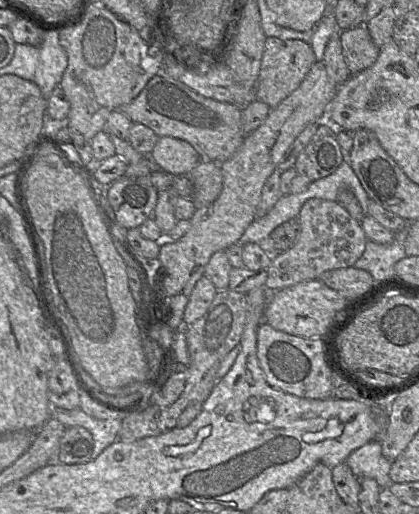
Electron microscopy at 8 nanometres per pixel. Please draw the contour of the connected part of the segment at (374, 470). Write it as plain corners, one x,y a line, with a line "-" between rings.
373,440
353,451
345,463
357,478
374,479
381,489
392,484
389,477
392,462
383,456
379,440

